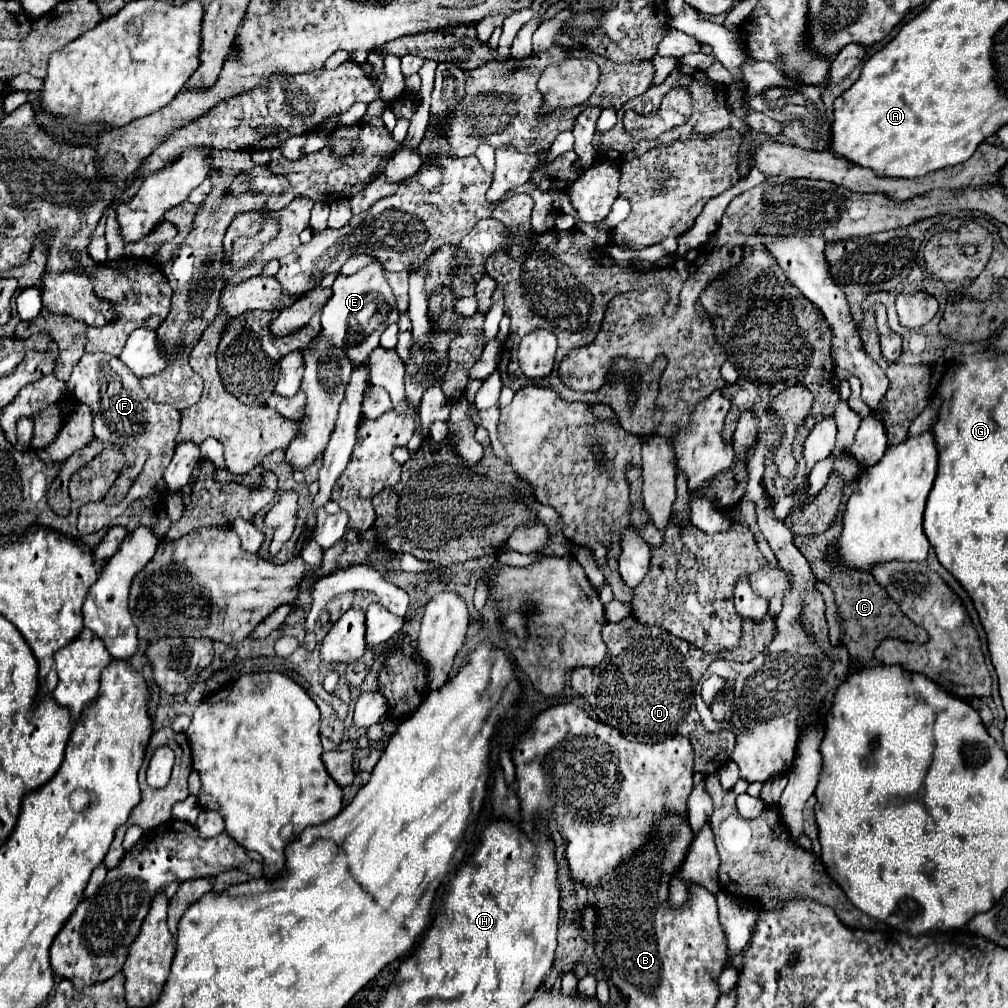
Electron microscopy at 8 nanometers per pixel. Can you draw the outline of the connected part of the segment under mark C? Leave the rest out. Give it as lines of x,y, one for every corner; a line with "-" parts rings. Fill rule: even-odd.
834,521
832,527
828,527
826,533
822,535
812,535
812,537
794,537
794,545
802,551
802,555
808,559
814,575
818,581
826,583
834,591
834,599
838,605
838,611
844,619
844,637
842,643
846,645
852,665
856,669
864,669
872,661
874,649
884,641
884,639
900,639
900,641
910,641
916,645
924,645
928,641
928,633
914,625
904,613
898,609
898,605
886,595
882,585
874,581
874,577
866,571
844,571
844,569
834,569
826,563
824,551
834,541
840,533
840,523

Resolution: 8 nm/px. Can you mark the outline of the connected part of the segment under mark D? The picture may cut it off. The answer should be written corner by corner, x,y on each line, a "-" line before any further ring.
626,617
620,623
606,623
602,637
608,647
604,661
594,669
574,669
572,689
592,705
602,723
612,725
626,739
654,743
668,735
686,735
696,751
694,769
700,773
706,771
706,775
716,773
730,759
734,733
730,729
708,733
694,709
694,689
712,663
710,653
702,653
694,645
666,635
662,627
640,625
634,617

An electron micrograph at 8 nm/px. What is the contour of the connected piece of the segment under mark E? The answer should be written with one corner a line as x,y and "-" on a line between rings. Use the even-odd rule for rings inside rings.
372,263
354,275
340,273
332,285
332,291
334,295
322,311
322,341
330,341
330,345
338,345
338,349
346,349
346,355
354,367
366,365
370,353
380,345
382,331
388,325
398,323
396,301
384,277
384,269
380,263

